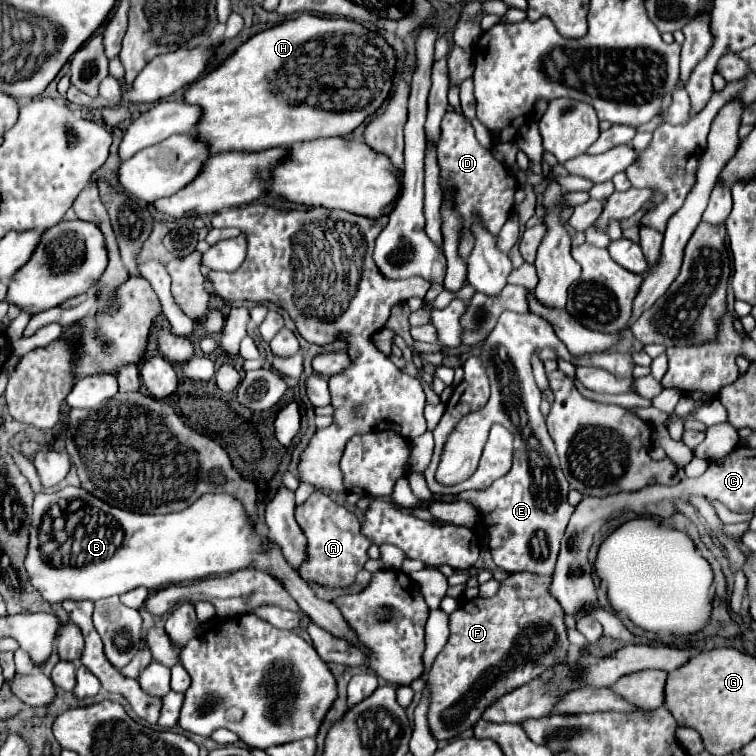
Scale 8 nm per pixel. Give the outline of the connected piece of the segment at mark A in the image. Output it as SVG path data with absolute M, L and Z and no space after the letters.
M314 493L306 503L296 505L296 521L308 541L308 563L300 567L300 577L328 589L350 587L356 581L358 571L362 571L370 559L368 547L372 545L372 541L362 535L358 517L346 507L334 503L328 495Z

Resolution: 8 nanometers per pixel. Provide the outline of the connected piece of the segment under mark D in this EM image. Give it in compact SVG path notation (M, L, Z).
M448 111L442 119L440 127L440 143L438 143L438 161L440 161L440 177L442 177L442 187L452 185L456 189L456 211L464 217L464 235L460 241L460 255L468 259L472 247L474 247L474 237L470 231L472 225L472 211L478 211L482 225L498 235L502 225L506 223L512 207L514 207L514 193L518 189L518 181L514 173L500 161L494 159L492 151L482 147L474 135L472 123L456 113Z

